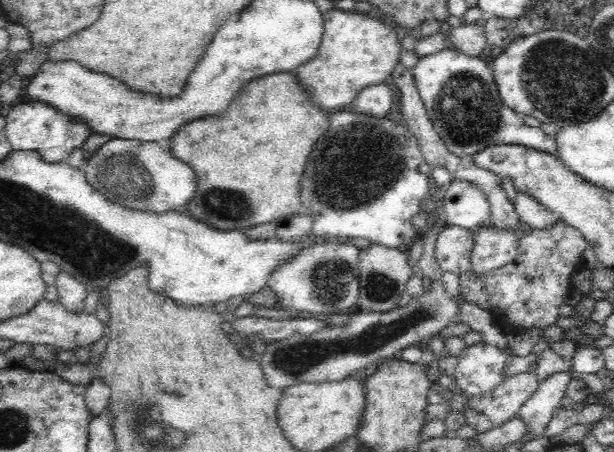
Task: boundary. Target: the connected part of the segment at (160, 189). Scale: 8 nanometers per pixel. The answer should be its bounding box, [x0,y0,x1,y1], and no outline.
[85,138,197,213]

